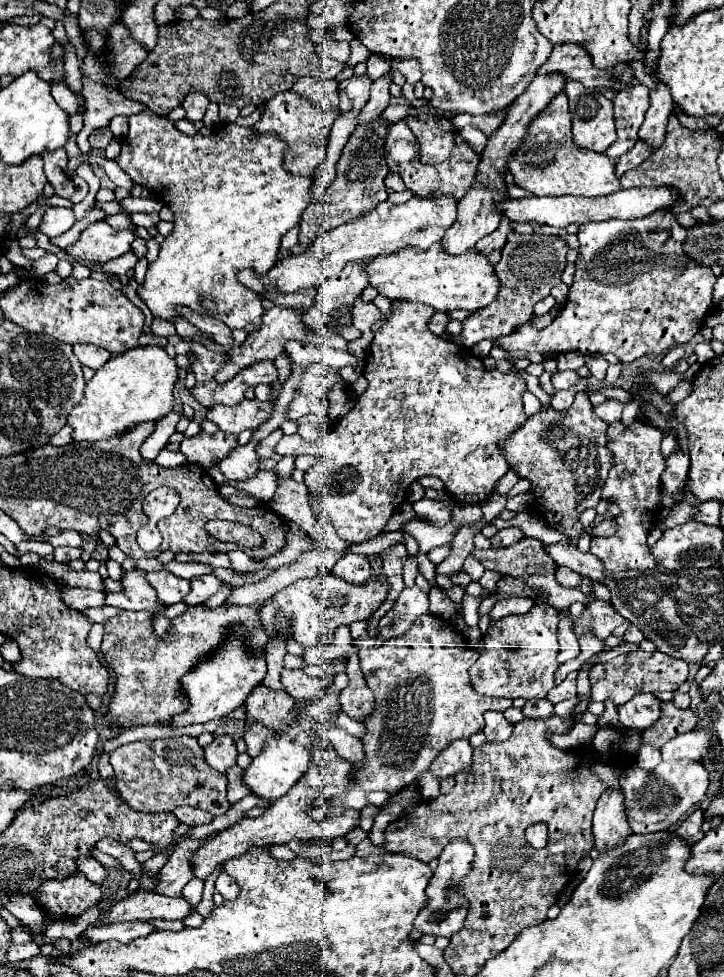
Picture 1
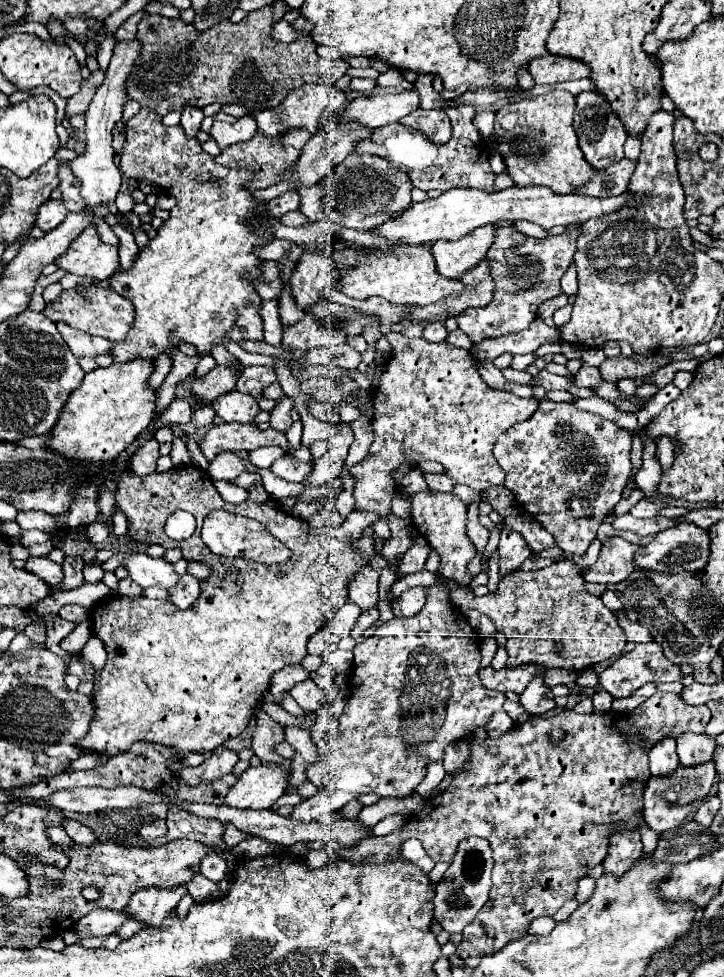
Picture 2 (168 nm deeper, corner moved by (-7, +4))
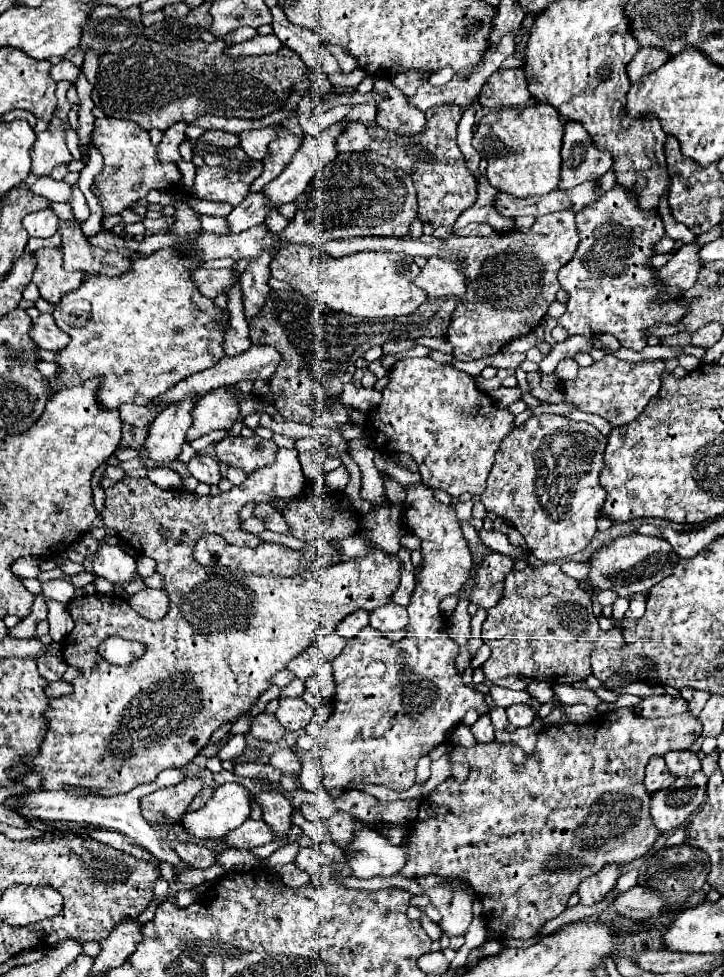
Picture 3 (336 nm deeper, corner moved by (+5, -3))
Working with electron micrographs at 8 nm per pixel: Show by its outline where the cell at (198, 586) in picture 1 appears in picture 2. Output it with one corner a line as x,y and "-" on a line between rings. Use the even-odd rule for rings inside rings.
183,574
179,584
169,590
169,598
177,608
191,608
193,602
199,598
199,578
191,574

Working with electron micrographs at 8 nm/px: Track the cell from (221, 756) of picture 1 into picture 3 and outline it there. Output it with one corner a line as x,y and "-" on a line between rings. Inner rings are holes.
189,777
179,785
159,789
141,799
141,813
149,823
169,823
177,825
181,817
187,813
189,803
201,791
201,781
197,777

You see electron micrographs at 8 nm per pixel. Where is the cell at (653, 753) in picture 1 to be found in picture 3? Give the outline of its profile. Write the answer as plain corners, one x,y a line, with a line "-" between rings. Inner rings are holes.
653,757
645,769
645,787
653,795
661,789
669,789
675,783
675,777
669,775
663,757

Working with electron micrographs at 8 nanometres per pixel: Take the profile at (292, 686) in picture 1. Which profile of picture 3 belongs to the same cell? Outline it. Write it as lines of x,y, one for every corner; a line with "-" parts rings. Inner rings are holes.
281,697
279,699
279,709
277,709
277,719
285,727
285,731
297,731
307,727
307,723
313,717
313,707
305,703
299,697

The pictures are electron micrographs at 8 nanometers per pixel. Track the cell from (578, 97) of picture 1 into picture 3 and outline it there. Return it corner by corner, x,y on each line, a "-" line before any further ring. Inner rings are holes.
567,123
565,135
563,135
563,149
561,149
561,179
557,189
571,189
585,181
597,181
601,179
613,165
613,159
609,151
599,151
593,147
589,133
583,129
581,123

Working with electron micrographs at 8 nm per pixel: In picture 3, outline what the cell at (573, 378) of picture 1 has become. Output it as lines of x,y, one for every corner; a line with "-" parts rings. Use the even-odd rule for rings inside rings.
499,387
497,391
491,393
491,399
493,399
495,407
503,407
503,409
509,407
511,403
515,403
519,397
521,397
521,389
519,389
519,387
513,387
513,389
509,389
509,387

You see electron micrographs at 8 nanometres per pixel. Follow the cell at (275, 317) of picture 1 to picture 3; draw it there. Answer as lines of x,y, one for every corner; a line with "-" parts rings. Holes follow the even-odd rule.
197,397
185,399
181,405
171,405
161,411
149,425
149,435
143,443
147,459
157,465
167,465
181,453
185,431
191,427
191,409

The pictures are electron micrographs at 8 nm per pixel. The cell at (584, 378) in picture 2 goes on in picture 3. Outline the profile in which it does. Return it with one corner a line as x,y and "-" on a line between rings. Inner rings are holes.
561,359
559,365
557,365
557,369
555,369
555,375
561,381
569,381
569,379
577,377
577,371
579,371
579,365
575,363
575,359

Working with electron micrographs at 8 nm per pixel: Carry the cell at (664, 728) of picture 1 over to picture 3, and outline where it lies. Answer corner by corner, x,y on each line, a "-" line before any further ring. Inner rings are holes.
617,709
617,711
607,711
601,713
597,717
593,717
591,721
583,723
583,725
575,725
575,723
565,723
565,725
549,725
545,729
541,729
537,733
537,745
533,749
531,755
517,755
517,747
515,745
499,745
497,741
485,743
485,745
475,745
471,749
467,747
453,747
449,761
457,763
457,761
465,761
471,767
471,775
467,777
467,781
457,783
455,779
447,779
445,783
441,783
437,789
433,789
429,793
429,797
423,799
421,807
419,807
419,817
411,827
409,837
409,845
405,847
409,861
403,869
405,877
427,877
427,875
439,875
439,877
463,877
477,893
483,906
484,918
486,922
486,930
488,932
487,940
492,939
529,939
533,937
549,919
557,917
559,913
565,911
567,907
567,899
577,891
579,883
591,875
595,875
597,871
601,871
607,865
627,865
635,859
641,859
657,841
657,837
661,833
657,833
657,827
653,827
653,819
649,815
649,799
651,795
645,791
643,779
645,779
645,767
649,763
651,757
665,757
665,753
669,751
685,751
691,747
691,743
695,739
699,739
701,735
701,723
699,719
693,719
687,713
681,715
673,715
673,717
665,717
665,719
643,719
639,715
633,713
633,709
-
547,865
577,865
575,869
557,869
551,871

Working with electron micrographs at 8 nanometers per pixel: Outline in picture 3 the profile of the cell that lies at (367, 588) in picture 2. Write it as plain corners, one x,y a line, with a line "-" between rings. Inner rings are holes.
355,611
355,613
351,613
351,615
347,615
341,623
339,623
339,627
337,627
337,633
341,635
341,637
345,637
345,639
351,639
351,637
355,637
363,627
367,627
369,625
369,613
367,611

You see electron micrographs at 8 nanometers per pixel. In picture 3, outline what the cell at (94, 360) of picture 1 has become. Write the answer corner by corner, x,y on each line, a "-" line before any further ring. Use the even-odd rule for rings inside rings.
41,313
37,319
33,319
31,339
37,343
37,347
49,349
49,351
59,351
69,343
69,335
65,335
55,325
55,321
49,313

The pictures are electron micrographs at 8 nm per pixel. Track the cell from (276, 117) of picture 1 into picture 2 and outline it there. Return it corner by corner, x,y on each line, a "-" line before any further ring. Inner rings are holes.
297,128
293,132
283,132
281,136
269,138
263,132
257,132
251,140
241,142
241,144
233,144
229,148
225,148
215,160
223,166
233,166
233,168
253,168
257,172
257,176
253,176
253,180
249,180
245,186
249,190
259,190
259,188
267,188
271,184
275,184
279,180
279,176
283,176
285,172
291,170
291,166
299,160
303,146
307,144
307,140
311,138
311,132
305,132
305,128

